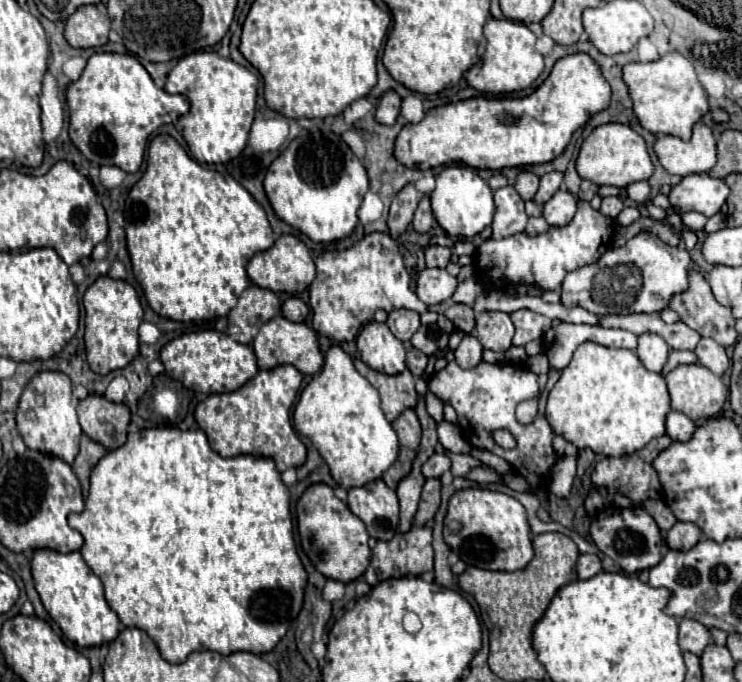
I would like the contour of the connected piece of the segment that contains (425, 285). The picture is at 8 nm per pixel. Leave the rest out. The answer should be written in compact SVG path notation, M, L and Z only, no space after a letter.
M422 269L416 279L416 295L426 305L436 305L448 301L456 291L456 277L452 277L446 269Z

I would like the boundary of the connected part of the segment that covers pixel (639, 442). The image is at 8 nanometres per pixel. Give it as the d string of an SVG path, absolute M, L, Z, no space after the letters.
M592 341L582 343L566 369L560 371L558 383L552 387L546 401L546 419L552 431L578 449L592 449L598 455L618 457L630 455L642 449L650 439L664 435L666 413L670 411L670 395L666 389L666 381L660 373L648 371L634 351L630 349L610 349Z

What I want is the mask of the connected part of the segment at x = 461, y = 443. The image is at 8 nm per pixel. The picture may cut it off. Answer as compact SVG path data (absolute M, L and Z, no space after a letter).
M440 421L438 423L438 439L450 453L464 453L464 455L470 453L470 443L464 439L464 435L460 433L460 429L454 423Z

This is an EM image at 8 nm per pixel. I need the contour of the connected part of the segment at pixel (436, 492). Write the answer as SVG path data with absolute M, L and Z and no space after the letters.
M426 479L418 511L414 515L414 525L430 525L434 519L434 513L438 511L440 505L440 481L438 479Z

